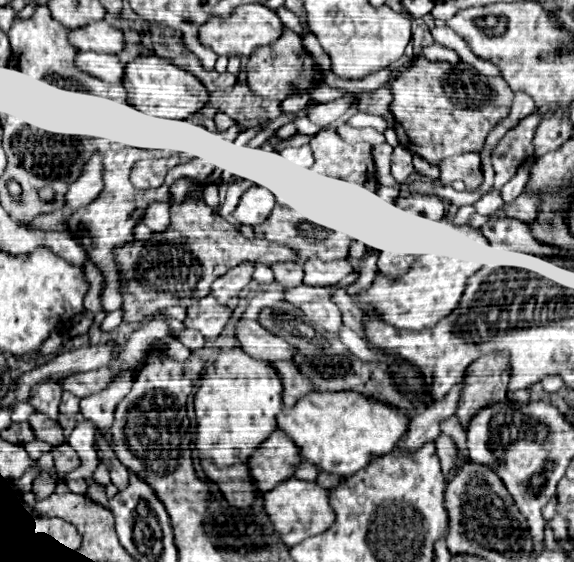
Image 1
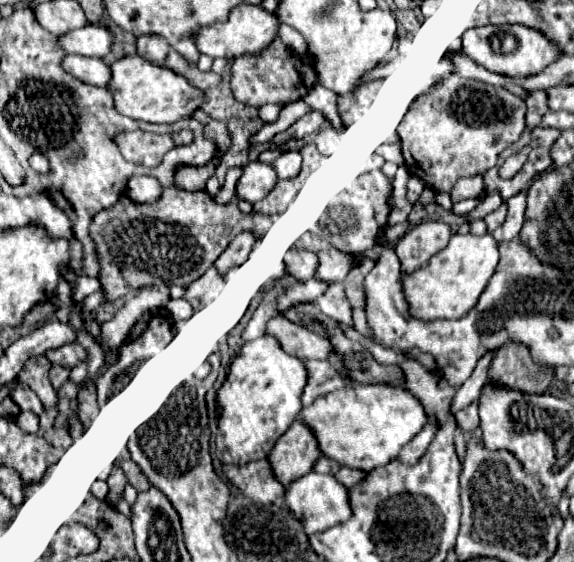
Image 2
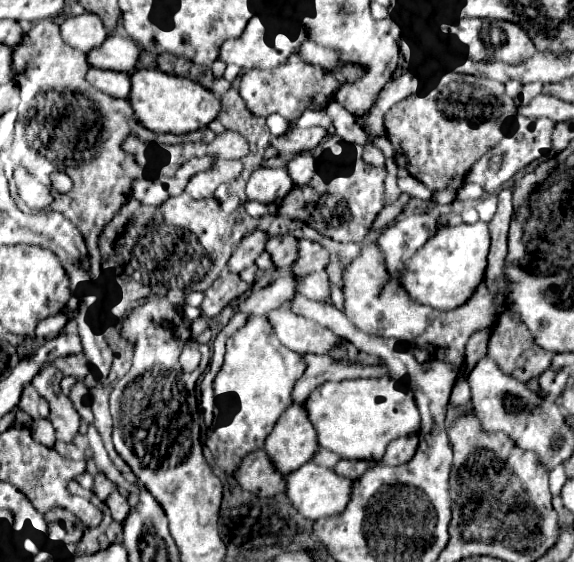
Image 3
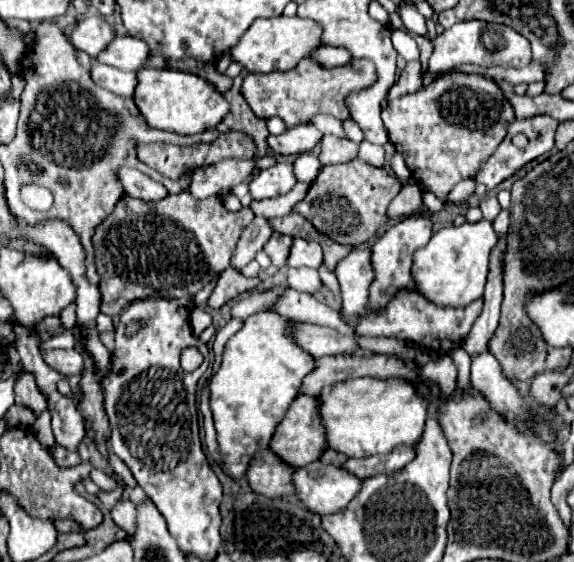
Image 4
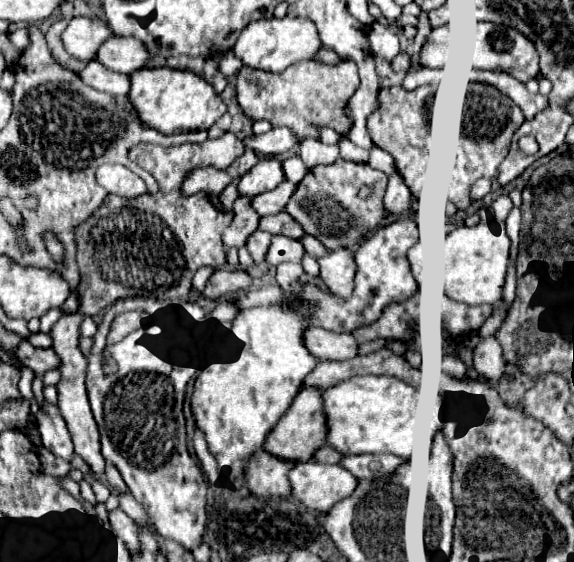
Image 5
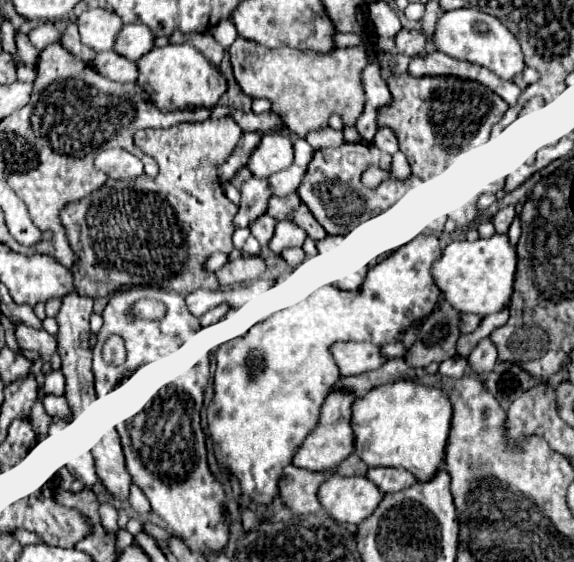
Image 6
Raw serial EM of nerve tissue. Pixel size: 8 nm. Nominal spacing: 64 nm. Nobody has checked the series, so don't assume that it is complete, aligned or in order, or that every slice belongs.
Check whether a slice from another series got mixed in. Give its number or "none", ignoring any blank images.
none

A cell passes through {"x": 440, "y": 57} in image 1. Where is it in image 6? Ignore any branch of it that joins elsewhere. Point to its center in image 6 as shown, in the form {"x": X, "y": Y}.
{"x": 381, "y": 20}

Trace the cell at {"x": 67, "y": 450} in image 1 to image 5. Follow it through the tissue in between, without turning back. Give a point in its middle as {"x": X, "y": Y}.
{"x": 54, "y": 467}

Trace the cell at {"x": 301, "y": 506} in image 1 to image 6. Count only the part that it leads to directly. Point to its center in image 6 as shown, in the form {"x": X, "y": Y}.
{"x": 351, "y": 501}

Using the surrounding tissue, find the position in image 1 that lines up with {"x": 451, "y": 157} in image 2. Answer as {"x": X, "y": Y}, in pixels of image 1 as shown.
{"x": 442, "y": 138}

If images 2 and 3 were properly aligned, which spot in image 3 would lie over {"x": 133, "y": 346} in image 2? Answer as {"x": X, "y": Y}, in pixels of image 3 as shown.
{"x": 147, "y": 357}

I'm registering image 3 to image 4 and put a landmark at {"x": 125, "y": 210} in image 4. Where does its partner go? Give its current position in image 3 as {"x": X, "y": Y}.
{"x": 125, "y": 210}

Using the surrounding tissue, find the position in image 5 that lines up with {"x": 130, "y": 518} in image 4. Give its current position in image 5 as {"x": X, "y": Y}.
{"x": 120, "y": 518}

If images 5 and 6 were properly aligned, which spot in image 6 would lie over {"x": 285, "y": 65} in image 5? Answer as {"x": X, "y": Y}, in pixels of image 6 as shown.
{"x": 280, "y": 40}

